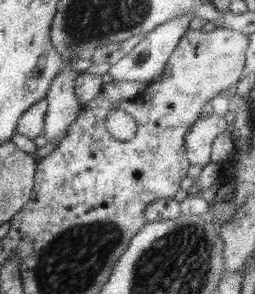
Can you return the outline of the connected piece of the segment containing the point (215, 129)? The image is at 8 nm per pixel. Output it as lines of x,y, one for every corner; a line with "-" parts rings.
214,112
210,115
200,115
184,135
184,149
190,165
204,167
210,163
212,142
224,131
226,131
226,122
222,116

